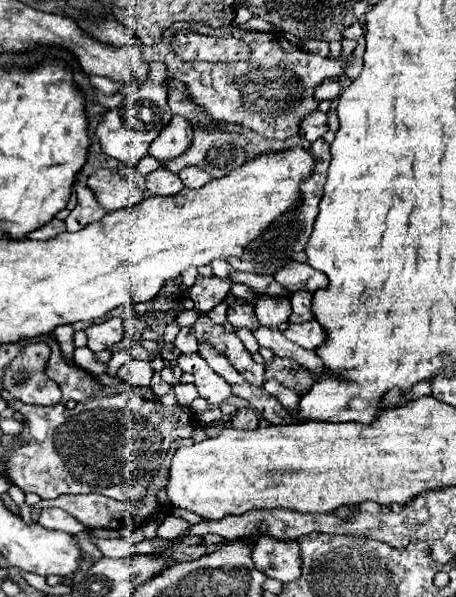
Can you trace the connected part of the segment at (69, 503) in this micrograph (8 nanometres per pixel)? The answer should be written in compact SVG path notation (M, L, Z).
M63 494L55 500L41 500L33 506L35 510L52 507L69 512L79 522L91 528L117 528L121 532L129 532L129 530L135 530L135 524L143 524L143 522L135 522L135 502L119 502L101 494Z

